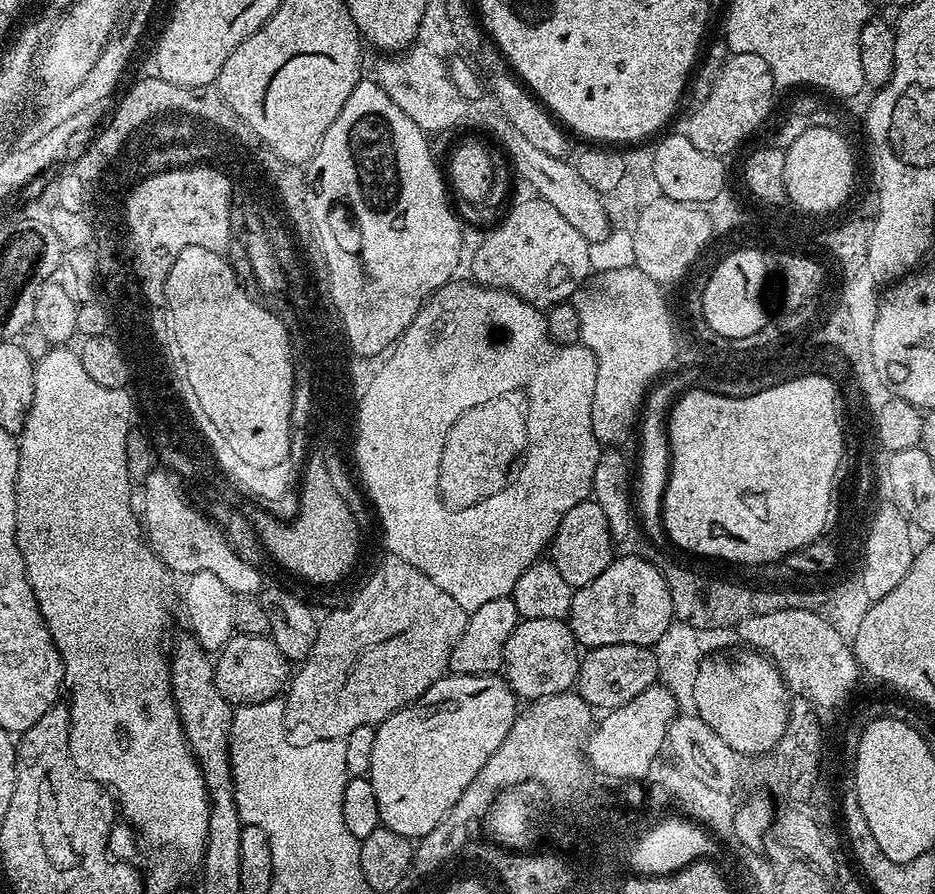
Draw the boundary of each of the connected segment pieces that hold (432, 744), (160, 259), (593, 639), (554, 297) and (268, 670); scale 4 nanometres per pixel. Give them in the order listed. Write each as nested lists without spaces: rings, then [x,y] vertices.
[[[445,674],[413,704],[390,714],[390,718],[376,728],[374,758],[370,758],[367,774],[374,786],[374,798],[378,798],[381,825],[394,830],[394,834],[409,838],[430,834],[430,830],[434,830],[458,802],[478,770],[486,765],[486,760],[502,745],[510,726],[516,721],[517,711],[517,697],[508,687],[507,680],[499,675]]]
[[[173,172],[157,176],[144,184],[129,205],[131,228],[139,247],[139,274],[143,277],[147,304],[168,302],[166,282],[170,266],[190,246],[205,248],[211,252],[227,253],[232,244],[234,228],[227,221],[232,209],[231,196],[227,194],[226,182],[214,172]]]
[[[620,555],[613,558],[594,582],[573,591],[566,621],[577,644],[585,649],[615,644],[652,648],[673,622],[670,590],[655,563],[640,556]]]
[[[535,198],[532,202],[524,202],[521,205],[513,203],[510,208],[508,217],[492,233],[489,231],[481,242],[470,263],[471,279],[487,288],[500,288],[503,292],[512,292],[541,310],[571,301],[584,287],[584,281],[589,279],[592,272],[588,240],[578,230],[574,230],[550,203],[542,199]]]
[[[233,634],[226,646],[215,653],[212,683],[218,686],[218,694],[233,706],[257,704],[275,700],[290,683],[290,662],[267,636],[242,636]]]

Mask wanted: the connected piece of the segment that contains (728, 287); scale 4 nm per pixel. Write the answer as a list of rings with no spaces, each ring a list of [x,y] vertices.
[[[743,246],[732,252],[724,261],[713,267],[712,274],[704,292],[704,314],[710,330],[726,338],[742,339],[755,331],[762,330],[764,318],[764,294],[766,287],[761,284],[765,264],[759,264],[752,249]]]

